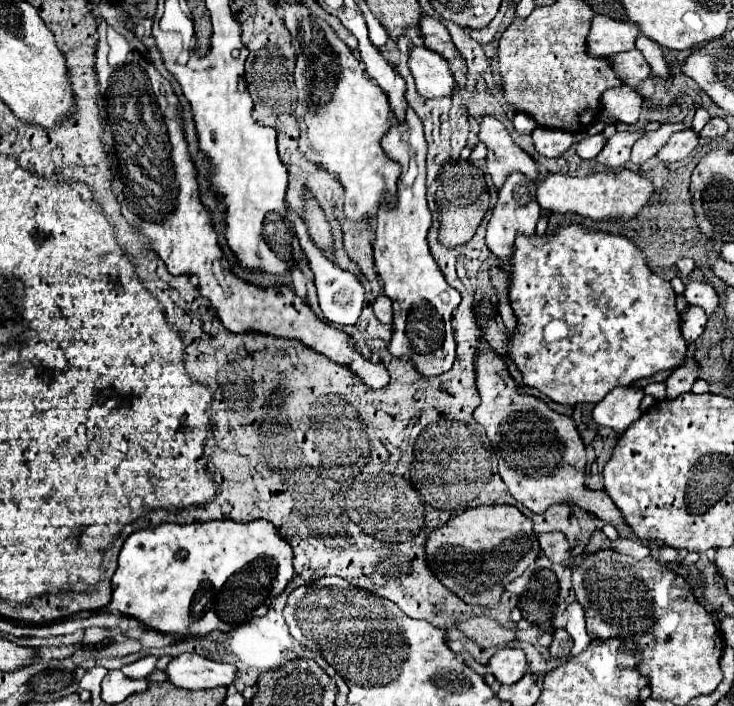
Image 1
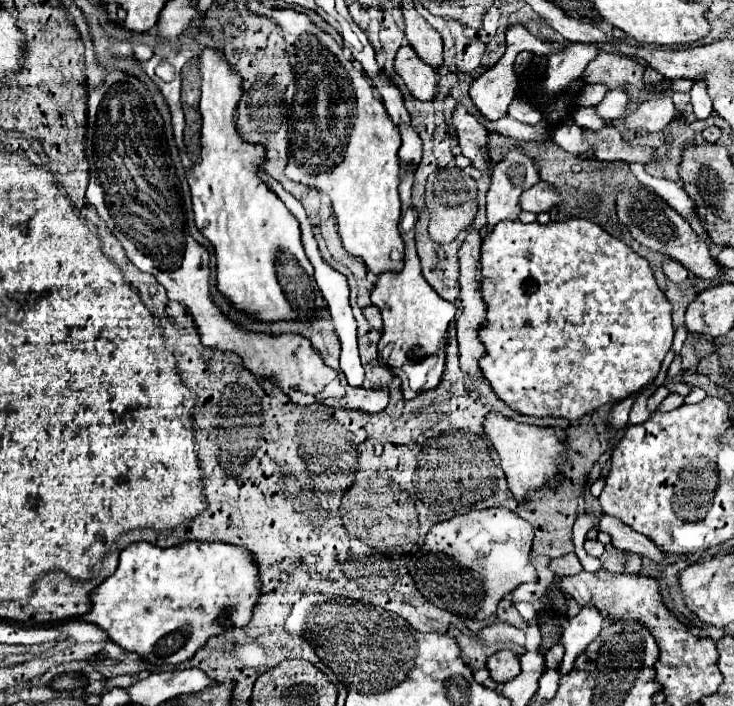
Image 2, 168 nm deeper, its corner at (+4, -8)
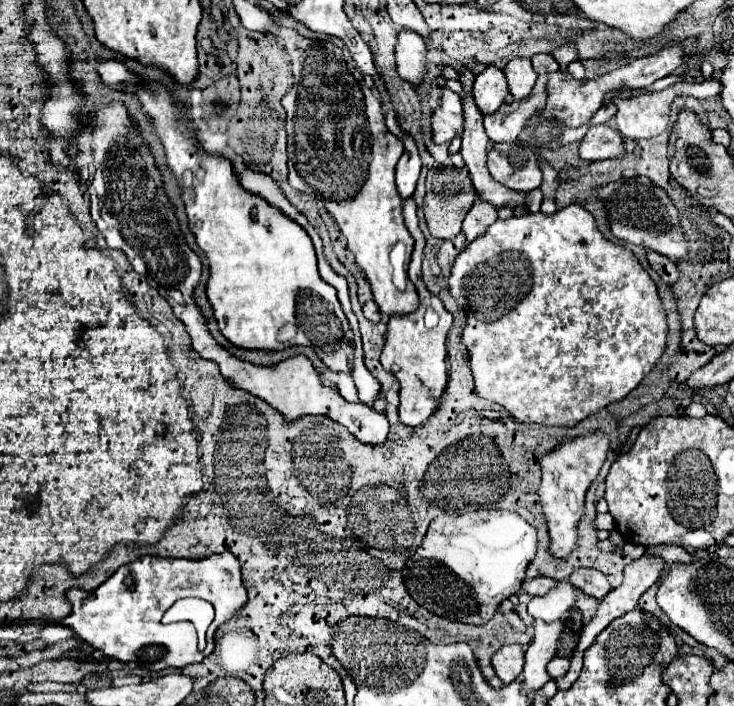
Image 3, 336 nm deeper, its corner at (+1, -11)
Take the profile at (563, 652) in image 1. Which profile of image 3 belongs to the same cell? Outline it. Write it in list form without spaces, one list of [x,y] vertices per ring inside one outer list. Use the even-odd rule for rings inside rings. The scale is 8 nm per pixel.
[[[553,657],[553,659],[549,661],[549,665],[547,665],[547,671],[549,671],[549,675],[551,675],[553,679],[565,675],[567,669],[569,669],[569,659],[567,659],[567,657]]]

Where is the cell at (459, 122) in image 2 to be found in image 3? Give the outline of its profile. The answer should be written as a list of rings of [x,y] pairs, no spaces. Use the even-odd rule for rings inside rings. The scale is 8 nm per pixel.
[[[443,89],[441,105],[433,111],[431,123],[435,143],[451,143],[455,137],[461,137],[465,125],[461,97],[451,89]]]

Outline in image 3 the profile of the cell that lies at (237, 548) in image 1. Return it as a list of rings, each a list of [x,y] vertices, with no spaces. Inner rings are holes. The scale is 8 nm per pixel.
[[[225,551],[203,559],[165,559],[145,555],[119,567],[95,591],[87,593],[81,589],[71,589],[67,591],[67,597],[73,611],[61,623],[71,627],[81,641],[101,649],[111,659],[139,663],[139,667],[149,671],[163,671],[165,667],[179,669],[199,663],[210,655],[215,648],[215,631],[243,609],[247,603],[247,589],[241,581],[241,565],[237,557]],[[183,597],[199,597],[215,607],[214,620],[206,633],[205,651],[197,649],[190,622],[161,623],[163,613]]]

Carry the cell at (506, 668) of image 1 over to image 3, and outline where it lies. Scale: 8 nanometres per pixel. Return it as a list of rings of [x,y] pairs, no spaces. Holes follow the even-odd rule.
[[[505,645],[493,655],[493,669],[497,677],[507,685],[523,671],[523,649],[521,645]]]

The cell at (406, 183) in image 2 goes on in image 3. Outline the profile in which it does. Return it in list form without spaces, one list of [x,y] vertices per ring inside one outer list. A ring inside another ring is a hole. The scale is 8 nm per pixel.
[[[409,197],[405,201],[403,207],[403,215],[405,215],[405,225],[409,229],[409,233],[415,239],[415,249],[413,249],[413,257],[409,263],[409,279],[411,283],[417,287],[417,295],[421,299],[421,307],[409,315],[391,315],[389,323],[387,323],[387,341],[381,353],[381,365],[385,367],[385,371],[389,371],[391,375],[395,375],[395,379],[401,383],[401,403],[399,403],[399,417],[405,425],[421,425],[429,419],[429,415],[439,407],[443,389],[447,385],[447,365],[445,365],[445,339],[447,339],[447,331],[453,323],[453,315],[441,305],[441,301],[427,291],[423,279],[421,279],[421,255],[423,255],[423,247],[425,247],[425,239],[419,237],[421,229],[419,229],[419,219],[417,219],[417,207],[415,207],[415,199]],[[431,305],[437,313],[439,313],[439,323],[433,329],[427,329],[423,323],[423,313],[425,307]]]

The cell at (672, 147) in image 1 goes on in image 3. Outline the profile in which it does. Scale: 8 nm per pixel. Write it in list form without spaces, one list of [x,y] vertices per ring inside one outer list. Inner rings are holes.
[[[593,125],[589,127],[587,135],[581,139],[579,155],[585,161],[603,161],[603,159],[617,159],[625,155],[623,137],[619,131],[611,129],[609,125]]]

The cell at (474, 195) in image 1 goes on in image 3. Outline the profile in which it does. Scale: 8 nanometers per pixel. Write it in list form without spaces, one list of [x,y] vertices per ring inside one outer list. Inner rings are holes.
[[[449,165],[449,167],[431,169],[427,173],[427,195],[425,195],[425,203],[423,203],[429,233],[437,239],[455,239],[461,233],[461,223],[463,223],[465,215],[469,213],[469,209],[473,207],[475,199],[477,199],[477,193],[475,193],[475,187],[473,187],[465,167],[457,169],[457,167]]]

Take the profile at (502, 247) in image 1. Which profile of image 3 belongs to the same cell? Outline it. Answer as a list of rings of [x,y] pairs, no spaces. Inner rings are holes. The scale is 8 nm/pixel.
[[[497,143],[489,151],[487,165],[493,179],[509,189],[533,191],[541,185],[541,169],[533,149],[527,143]]]

